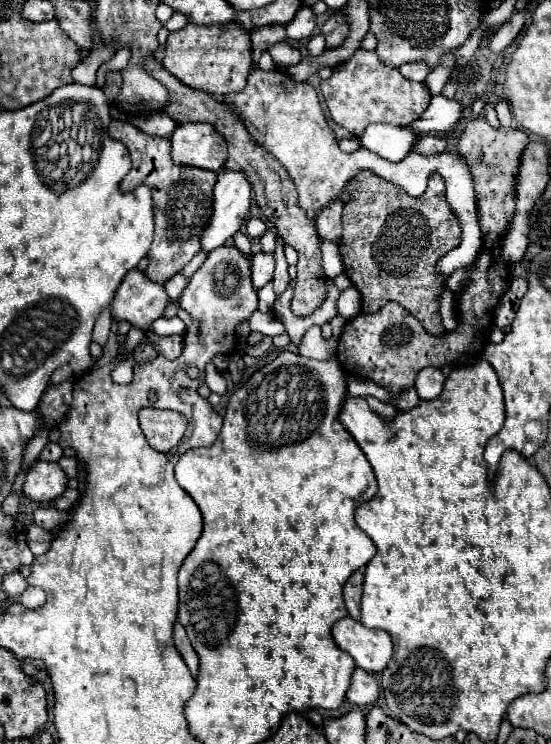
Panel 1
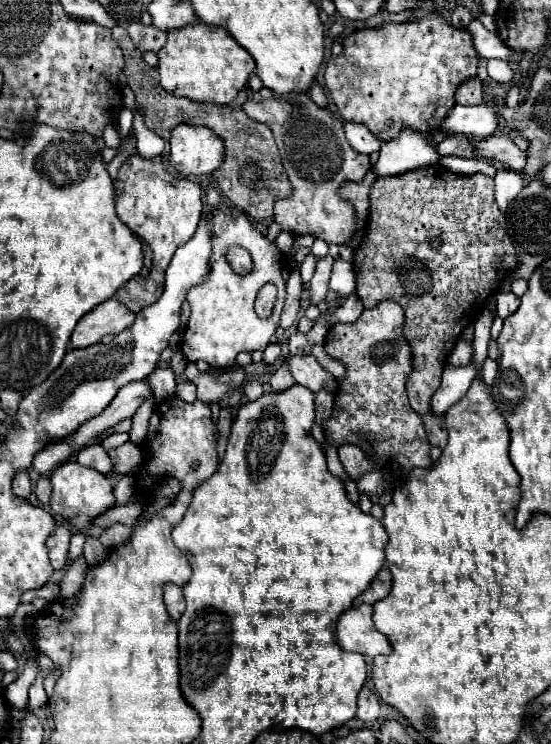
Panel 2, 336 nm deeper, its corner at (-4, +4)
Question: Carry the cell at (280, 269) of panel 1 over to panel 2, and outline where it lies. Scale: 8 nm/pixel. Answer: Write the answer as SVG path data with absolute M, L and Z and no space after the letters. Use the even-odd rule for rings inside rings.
M307 255L305 257L305 261L301 263L301 267L299 267L299 271L301 271L301 279L303 279L303 283L307 283L309 279L311 279L311 275L313 275L313 271L315 271L315 257L313 255Z

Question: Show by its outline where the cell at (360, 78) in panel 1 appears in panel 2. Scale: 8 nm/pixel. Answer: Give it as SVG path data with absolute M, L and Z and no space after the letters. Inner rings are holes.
M429 15L409 23L385 23L373 29L359 29L343 39L343 53L327 61L325 87L345 121L363 123L377 135L377 139L391 141L403 127L417 131L431 131L433 127L439 127L449 109L455 105L457 87L465 79L477 75L477 59L469 31L453 29L439 15Z

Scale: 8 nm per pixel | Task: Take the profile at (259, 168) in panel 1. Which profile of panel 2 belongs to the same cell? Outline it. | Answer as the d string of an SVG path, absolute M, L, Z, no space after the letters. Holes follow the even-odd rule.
M115 25L111 27L111 33L115 37L115 41L119 43L119 47L123 49L125 55L125 67L123 73L127 77L127 85L131 87L131 91L135 93L135 99L139 103L139 107L143 109L143 121L145 125L157 133L159 137L163 137L165 141L169 139L169 133L181 125L203 125L213 129L217 135L221 135L221 139L225 141L225 163L211 175L211 179L219 185L219 189L223 191L223 195L237 207L241 207L249 217L253 217L255 221L265 221L265 223L273 223L273 203L277 199L285 199L293 193L291 181L281 165L281 157L273 139L273 133L267 125L253 121L251 117L245 115L245 111L241 109L247 93L239 91L239 95L235 97L233 103L229 105L217 105L217 103L197 103L191 101L187 97L177 97L169 91L165 91L159 85L159 69L157 67L149 67L143 61L141 51L131 43L131 37L127 35L123 25ZM245 163L257 163L263 169L263 177L265 177L265 185L261 189L249 189L239 181L239 169Z

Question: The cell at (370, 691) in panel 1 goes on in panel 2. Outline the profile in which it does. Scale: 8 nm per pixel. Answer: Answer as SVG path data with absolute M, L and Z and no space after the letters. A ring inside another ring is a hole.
M363 687L357 699L357 719L371 723L379 717L379 701L369 687Z

